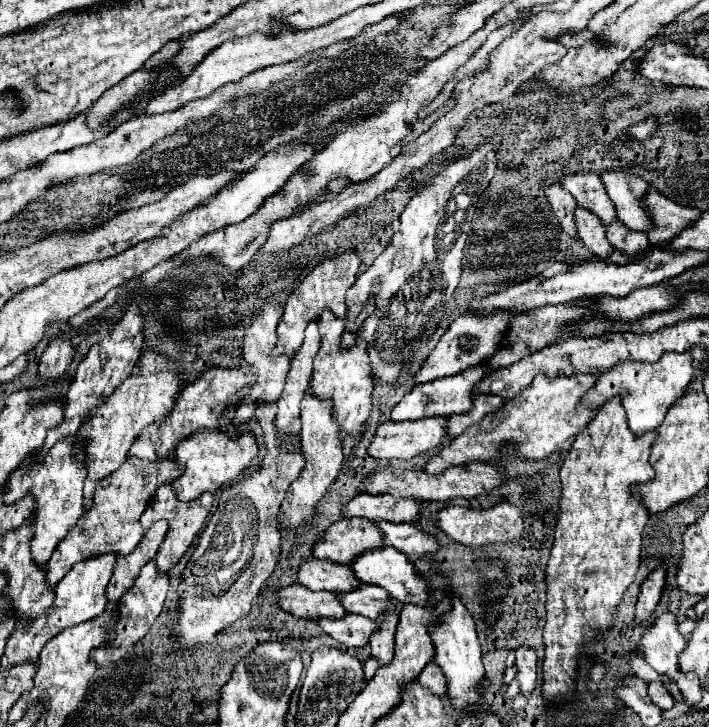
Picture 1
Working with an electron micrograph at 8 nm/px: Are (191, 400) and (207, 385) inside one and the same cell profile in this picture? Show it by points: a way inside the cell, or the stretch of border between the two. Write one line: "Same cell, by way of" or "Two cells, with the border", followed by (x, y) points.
Same cell, by way of (191, 397)

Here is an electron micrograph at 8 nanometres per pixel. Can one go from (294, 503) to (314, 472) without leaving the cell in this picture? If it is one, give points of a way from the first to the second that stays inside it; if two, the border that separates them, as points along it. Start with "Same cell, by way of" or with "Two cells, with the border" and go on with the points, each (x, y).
Same cell, by way of (305, 482)

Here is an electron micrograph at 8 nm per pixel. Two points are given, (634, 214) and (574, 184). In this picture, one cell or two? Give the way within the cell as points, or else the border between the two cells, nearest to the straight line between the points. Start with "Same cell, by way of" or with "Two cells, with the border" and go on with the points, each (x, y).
Two cells, with the border (599, 174), (599, 177), (603, 182), (603, 187), (605, 187), (605, 191), (609, 196), (609, 199), (611, 199), (611, 201), (614, 203), (618, 220)

